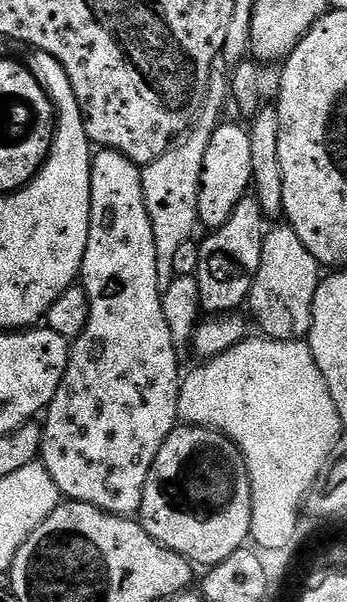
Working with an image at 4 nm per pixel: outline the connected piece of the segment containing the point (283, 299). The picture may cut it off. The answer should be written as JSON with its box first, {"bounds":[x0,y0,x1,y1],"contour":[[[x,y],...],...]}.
{"bounds":[247,226,323,340],"contour":[[[288,226],[282,228],[270,227],[263,238],[263,258],[259,258],[259,270],[253,279],[249,291],[247,308],[253,311],[253,320],[258,324],[260,331],[270,340],[305,340],[311,330],[311,314],[315,302],[315,290],[323,279],[322,265],[303,246],[299,234]]]}

